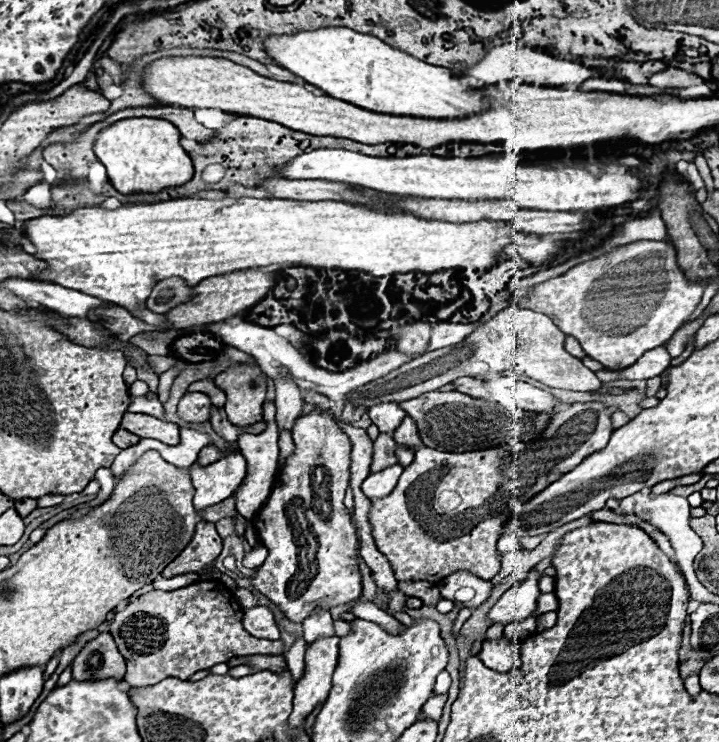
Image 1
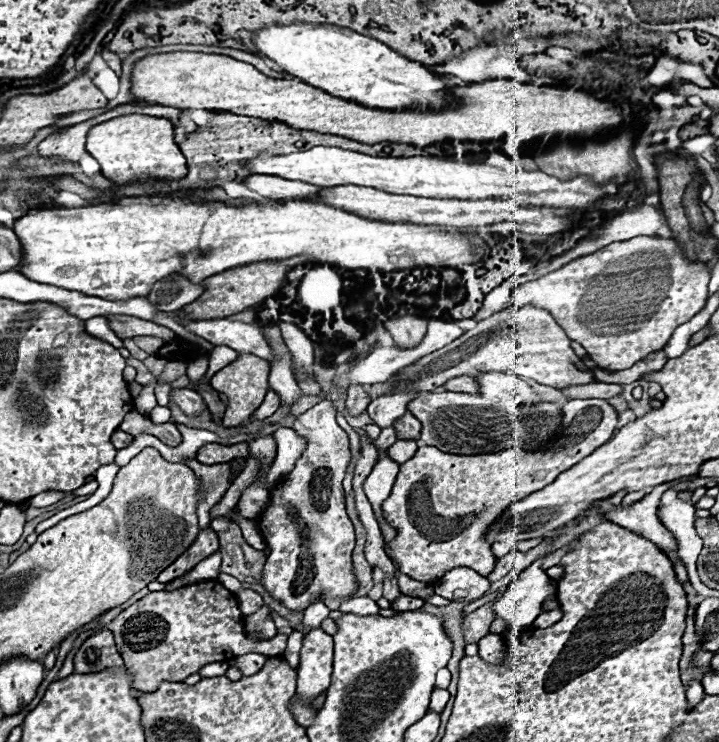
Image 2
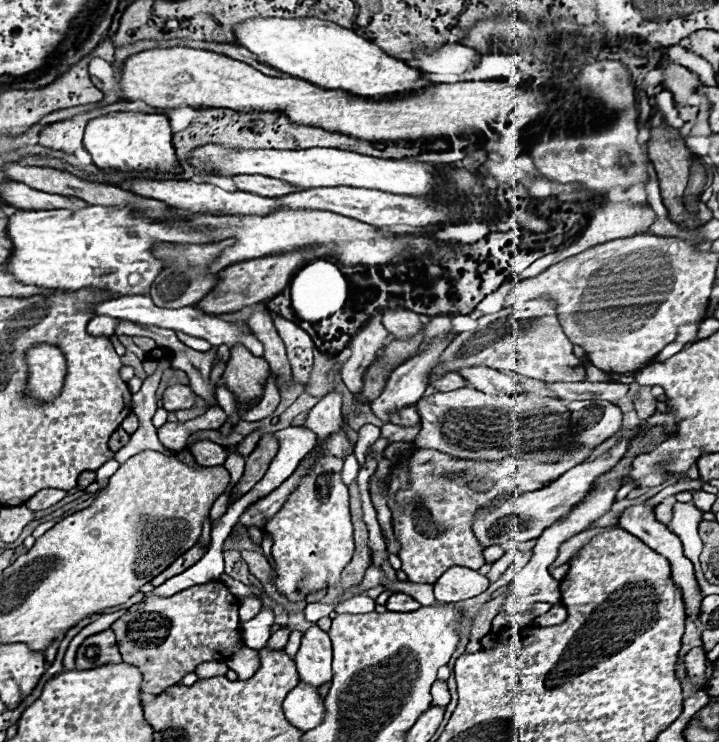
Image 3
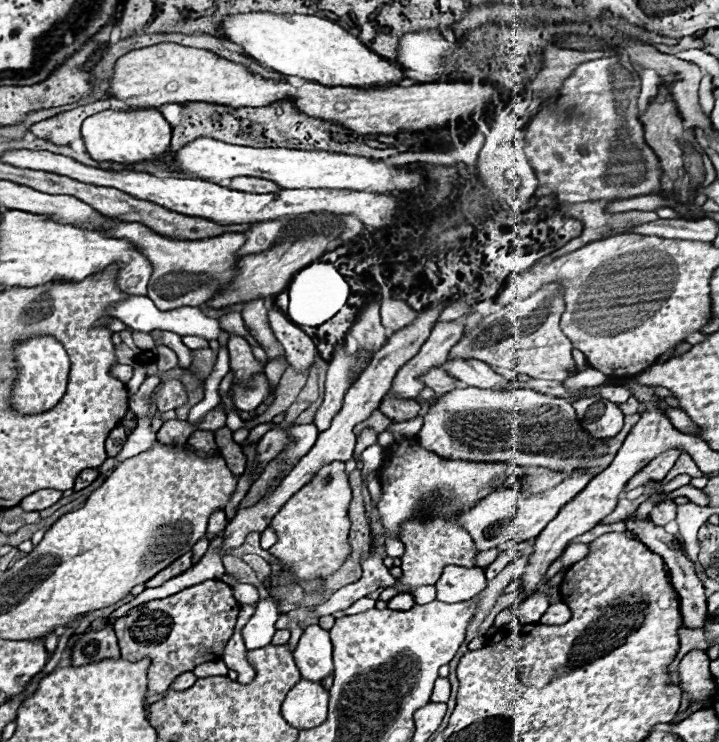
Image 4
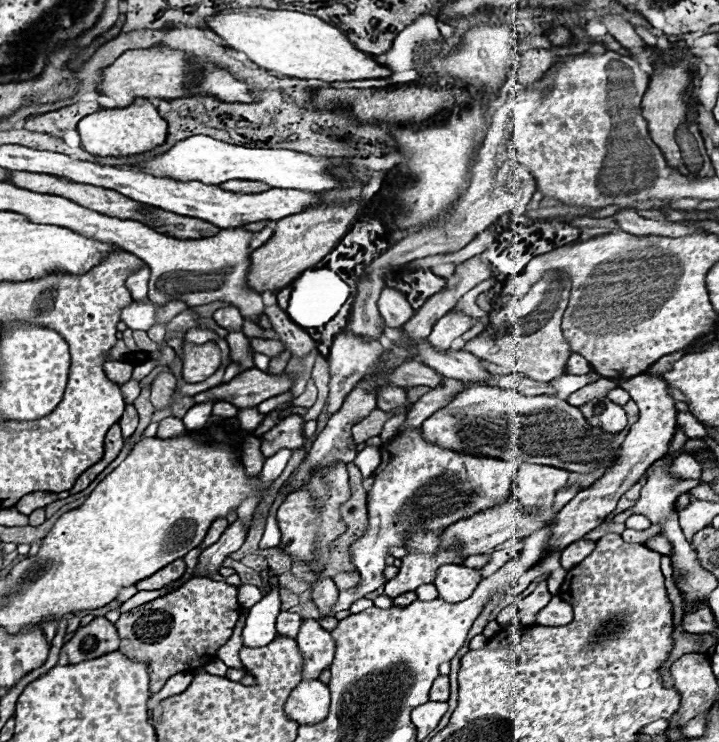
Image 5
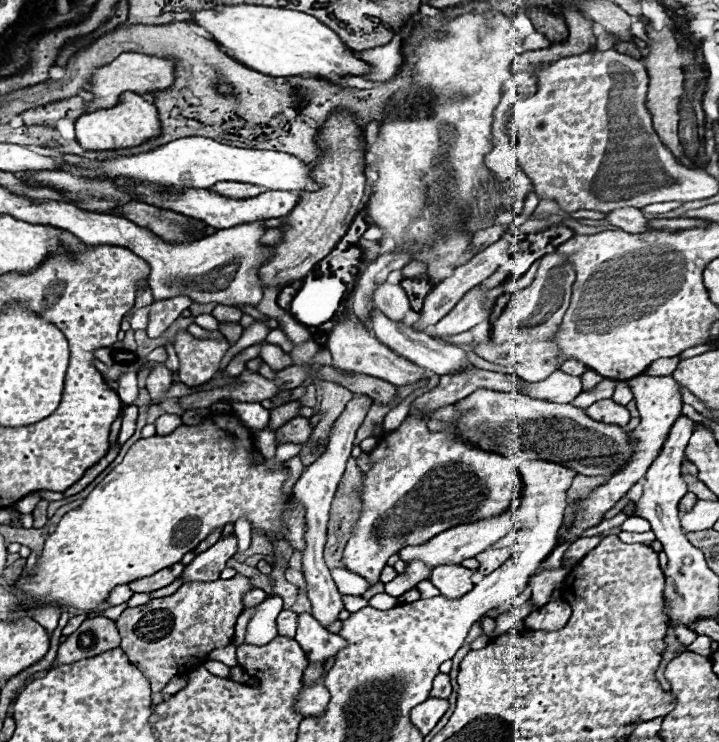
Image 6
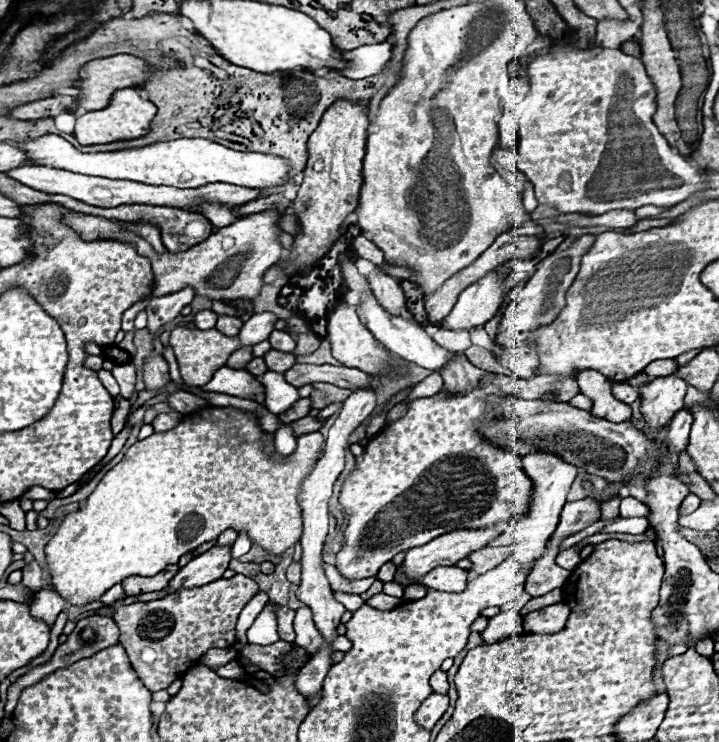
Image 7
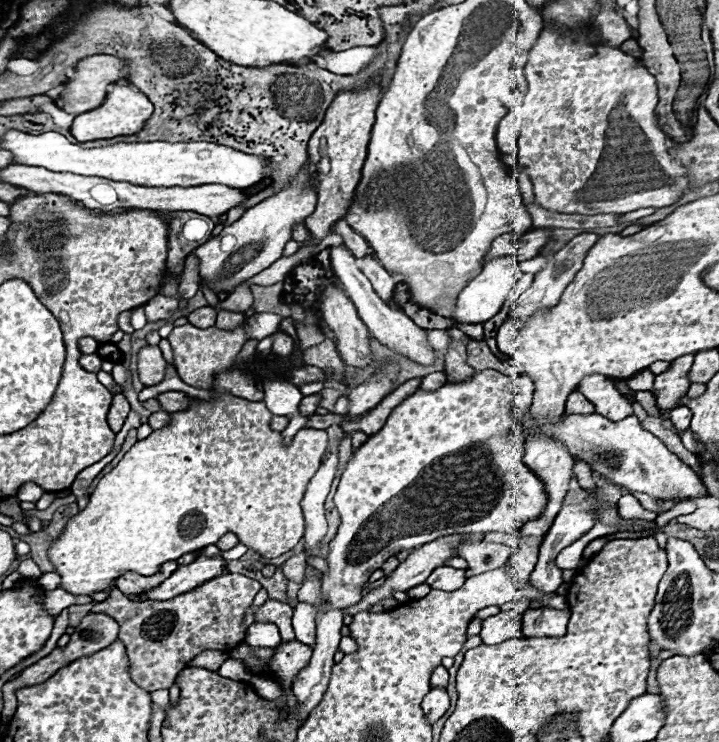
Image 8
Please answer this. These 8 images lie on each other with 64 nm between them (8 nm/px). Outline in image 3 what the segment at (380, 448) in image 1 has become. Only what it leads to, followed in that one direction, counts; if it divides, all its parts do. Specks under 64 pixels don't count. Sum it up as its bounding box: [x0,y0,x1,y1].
[382,424,420,442]

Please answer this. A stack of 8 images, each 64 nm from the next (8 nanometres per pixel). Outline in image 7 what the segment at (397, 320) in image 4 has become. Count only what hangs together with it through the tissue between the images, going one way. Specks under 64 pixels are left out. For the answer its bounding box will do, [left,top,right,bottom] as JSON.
[355,257,406,314]

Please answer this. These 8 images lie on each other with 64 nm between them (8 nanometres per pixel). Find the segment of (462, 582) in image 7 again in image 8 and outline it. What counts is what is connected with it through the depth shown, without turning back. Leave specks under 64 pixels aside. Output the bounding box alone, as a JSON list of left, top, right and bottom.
[426,566,466,590]

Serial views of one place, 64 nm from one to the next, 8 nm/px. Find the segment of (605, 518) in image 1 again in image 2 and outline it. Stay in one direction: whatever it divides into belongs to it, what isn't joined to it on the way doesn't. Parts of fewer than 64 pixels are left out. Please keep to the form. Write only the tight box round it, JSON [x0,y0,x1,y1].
[606,481,688,586]

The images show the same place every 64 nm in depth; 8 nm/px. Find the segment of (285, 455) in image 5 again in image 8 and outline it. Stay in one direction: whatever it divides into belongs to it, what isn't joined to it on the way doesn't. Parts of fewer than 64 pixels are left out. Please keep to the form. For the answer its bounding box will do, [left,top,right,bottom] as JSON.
[264,380,308,442]

